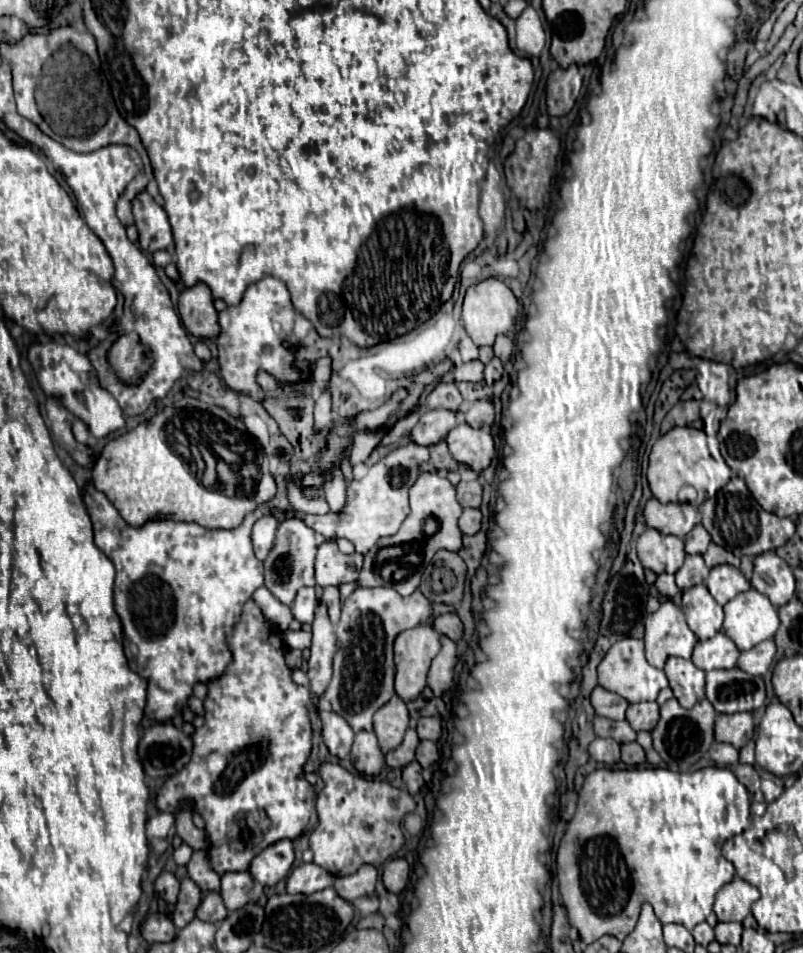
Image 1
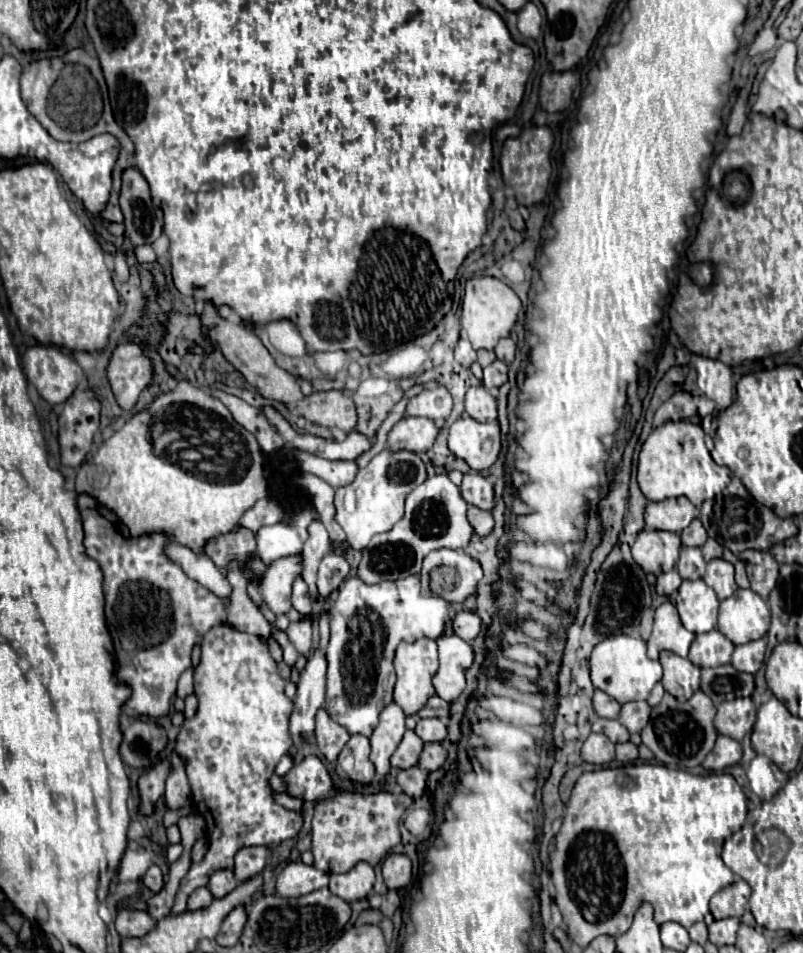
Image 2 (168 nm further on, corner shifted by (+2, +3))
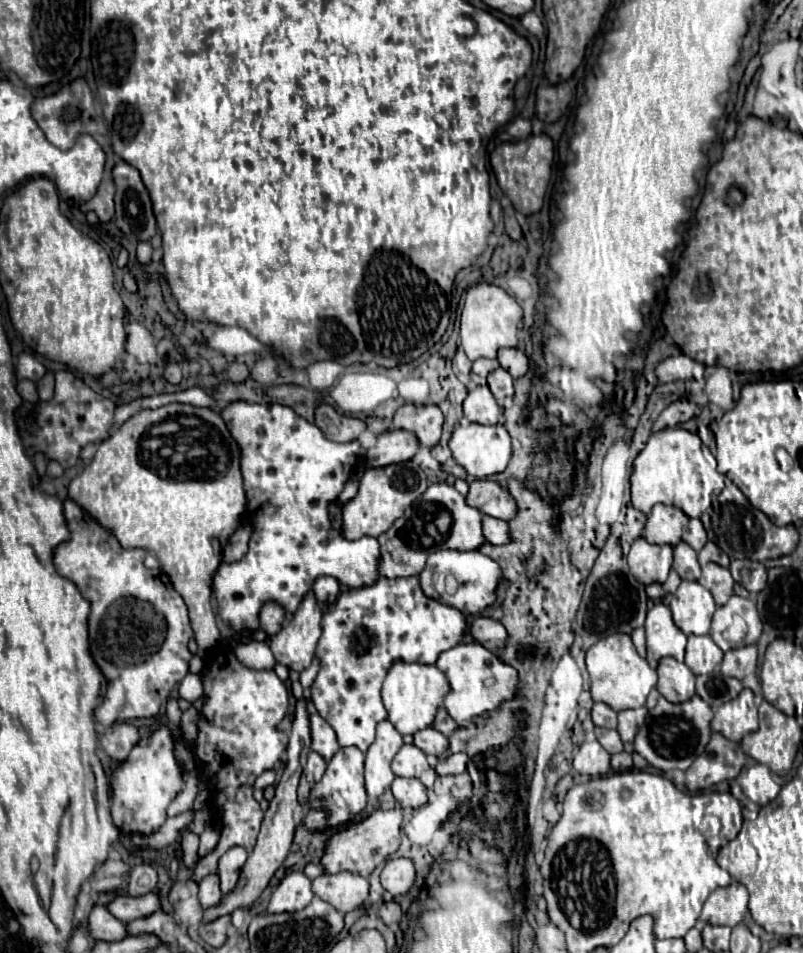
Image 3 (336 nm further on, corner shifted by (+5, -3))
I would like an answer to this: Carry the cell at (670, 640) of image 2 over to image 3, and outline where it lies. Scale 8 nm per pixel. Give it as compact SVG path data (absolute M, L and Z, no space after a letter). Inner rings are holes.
M655 604L647 612L645 634L647 634L647 662L651 668L657 668L657 662L665 656L683 660L687 636L673 624L669 606Z

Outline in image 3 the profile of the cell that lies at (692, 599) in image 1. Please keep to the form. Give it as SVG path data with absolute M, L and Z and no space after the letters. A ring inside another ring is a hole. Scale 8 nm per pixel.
M683 580L673 594L669 608L673 612L675 624L681 632L689 634L709 634L711 616L715 612L715 602L707 588L699 582Z

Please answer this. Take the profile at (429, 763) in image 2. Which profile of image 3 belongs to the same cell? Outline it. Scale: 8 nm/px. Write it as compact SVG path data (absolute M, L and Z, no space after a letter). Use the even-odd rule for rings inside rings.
M465 753L451 754L443 760L439 760L435 764L435 772L439 776L447 776L447 774L463 774L467 770L470 759Z

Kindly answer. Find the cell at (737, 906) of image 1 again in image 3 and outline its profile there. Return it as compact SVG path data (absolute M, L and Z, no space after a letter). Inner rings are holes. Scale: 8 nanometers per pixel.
M731 882L725 888L717 888L703 904L701 920L713 926L737 926L747 912L747 888L741 882Z

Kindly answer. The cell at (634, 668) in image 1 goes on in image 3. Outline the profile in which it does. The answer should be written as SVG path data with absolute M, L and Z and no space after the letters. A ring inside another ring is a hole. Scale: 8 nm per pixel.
M629 634L605 636L605 640L599 640L597 644L593 644L585 654L585 664L591 678L593 702L605 702L615 712L641 708L645 704L647 694L657 684L657 672L647 664L647 660L643 660L637 654Z

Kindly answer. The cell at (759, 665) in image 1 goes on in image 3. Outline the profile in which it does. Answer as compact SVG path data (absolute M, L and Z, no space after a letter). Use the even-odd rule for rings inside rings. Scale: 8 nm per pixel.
M743 646L743 648L725 652L723 662L721 662L721 672L725 672L725 676L743 680L755 670L757 670L757 648L755 646Z

